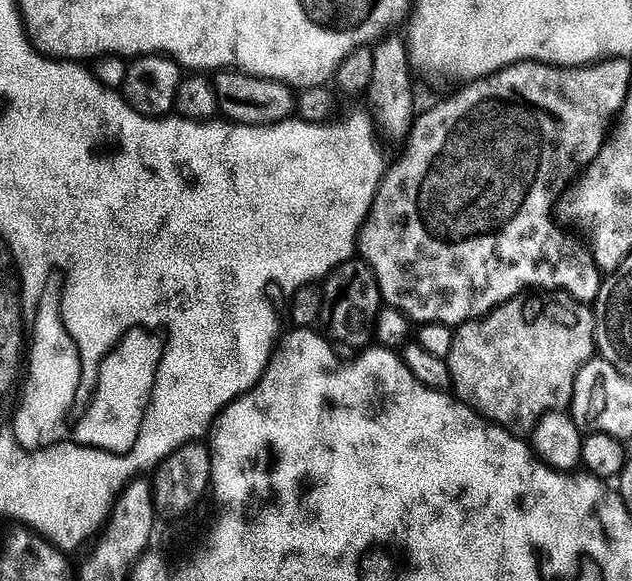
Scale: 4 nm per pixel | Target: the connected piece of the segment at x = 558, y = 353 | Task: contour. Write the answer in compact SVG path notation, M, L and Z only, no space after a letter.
M531 291L506 301L485 317L458 326L453 351L449 351L446 362L451 372L451 389L458 400L500 429L516 435L531 435L535 424L546 413L563 411L570 406L577 375L581 375L596 353L595 310L590 304L574 301L562 291Z

